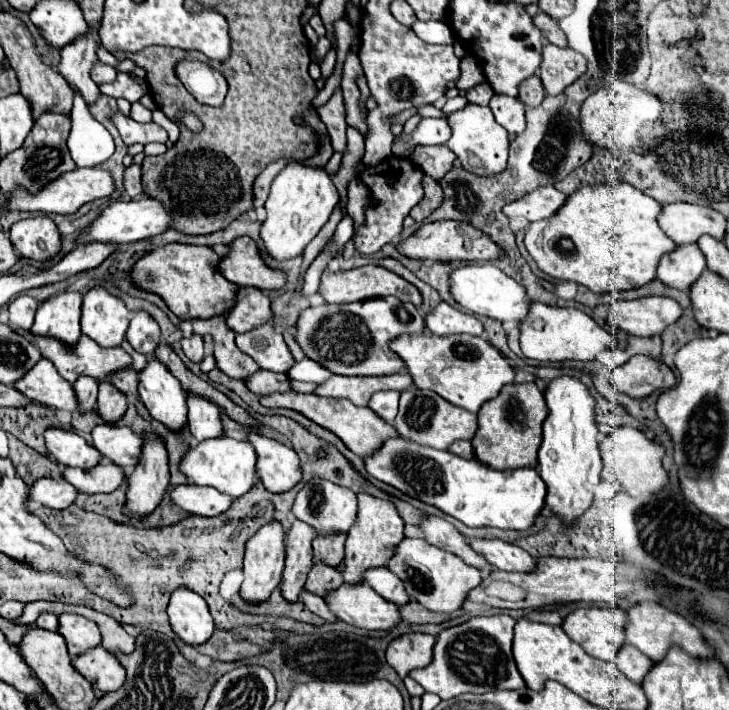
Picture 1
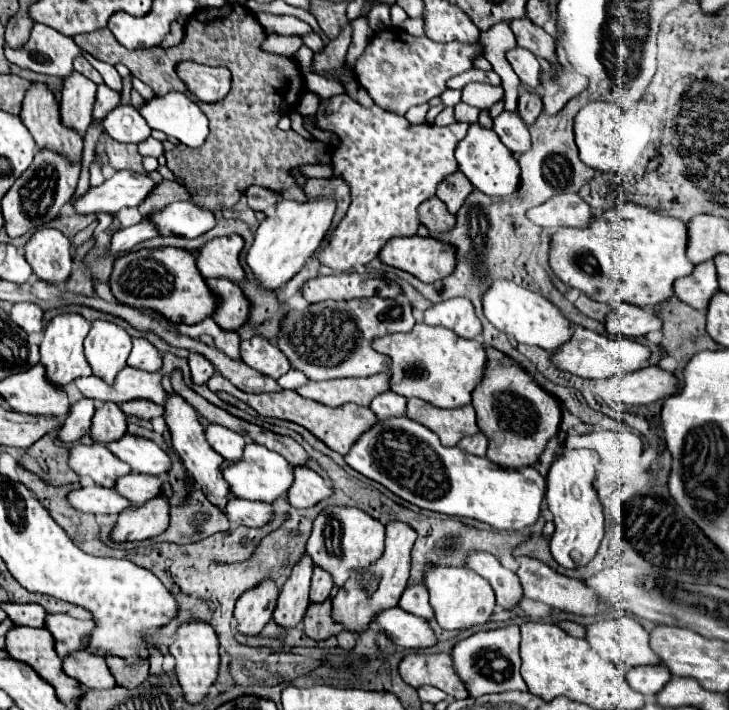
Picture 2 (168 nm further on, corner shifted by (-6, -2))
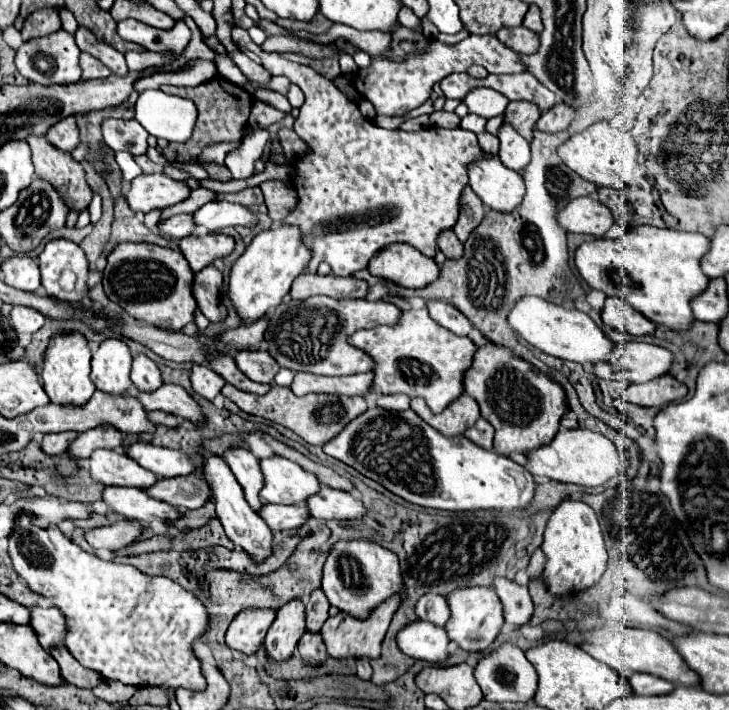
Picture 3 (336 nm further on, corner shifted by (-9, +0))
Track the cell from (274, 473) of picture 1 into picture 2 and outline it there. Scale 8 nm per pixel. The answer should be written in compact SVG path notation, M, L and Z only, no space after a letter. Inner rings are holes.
M294 467L294 483L288 493L288 501L292 507L312 507L332 495L332 487L312 469Z

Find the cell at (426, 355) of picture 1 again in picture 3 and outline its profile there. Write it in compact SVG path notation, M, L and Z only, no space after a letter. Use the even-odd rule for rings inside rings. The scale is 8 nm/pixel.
M425 307L405 311L399 325L379 325L357 331L351 343L375 359L373 393L405 393L409 397L423 397L433 413L441 413L457 397L463 395L463 379L471 369L477 345L469 337L459 337L449 329L437 325Z

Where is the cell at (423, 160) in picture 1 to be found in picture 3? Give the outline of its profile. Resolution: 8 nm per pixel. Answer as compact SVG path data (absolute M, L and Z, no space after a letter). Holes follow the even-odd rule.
M467 185L461 193L461 203L459 203L459 219L455 223L455 235L459 237L459 241L465 243L465 237L469 237L469 233L475 229L477 221L481 221L481 217L485 215L483 203L477 197L477 193L473 193L473 189Z

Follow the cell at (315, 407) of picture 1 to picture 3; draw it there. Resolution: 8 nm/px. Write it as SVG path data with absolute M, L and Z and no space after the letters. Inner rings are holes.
M227 383L221 389L221 393L231 401L235 401L243 411L293 429L311 445L325 445L327 441L337 437L345 429L345 425L349 425L357 415L367 411L367 403L363 397L337 397L337 395L321 395L321 393L309 393L305 397L297 397L289 387L279 387L279 385L273 385L271 391L265 395L253 395L253 393L239 391Z

